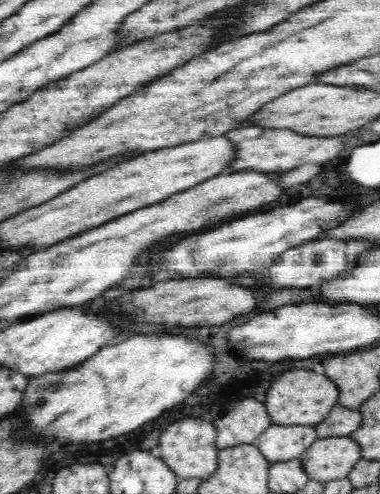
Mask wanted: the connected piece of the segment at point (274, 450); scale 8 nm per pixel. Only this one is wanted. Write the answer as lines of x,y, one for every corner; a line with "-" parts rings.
272,424
254,444
271,463
276,463
299,458
316,439
313,425

